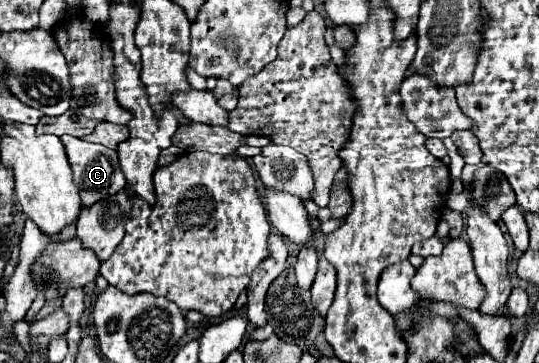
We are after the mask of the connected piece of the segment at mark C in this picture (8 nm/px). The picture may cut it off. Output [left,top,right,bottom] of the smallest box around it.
[61,135,125,207]

